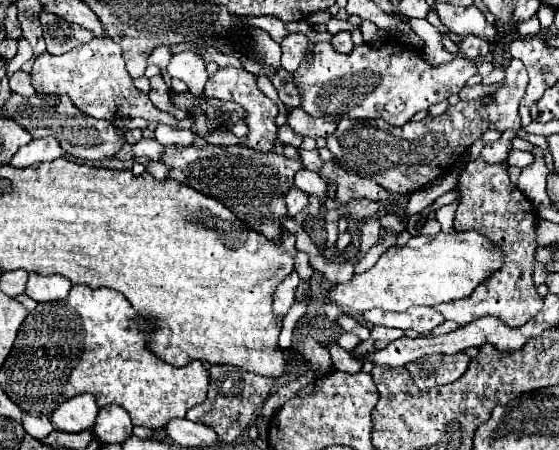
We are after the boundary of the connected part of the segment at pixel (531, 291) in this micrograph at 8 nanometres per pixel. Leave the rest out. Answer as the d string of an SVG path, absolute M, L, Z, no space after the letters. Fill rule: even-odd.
M480 156L470 160L470 164L466 164L466 168L460 176L460 194L462 194L462 200L460 200L456 216L454 216L454 230L476 230L476 232L484 234L486 238L490 238L504 250L506 264L502 266L502 272L496 272L490 280L486 280L484 284L478 286L478 312L462 312L462 314L442 312L442 314L446 320L454 320L458 326L470 324L470 322L474 322L474 318L478 320L482 316L496 316L510 328L518 328L518 326L526 324L528 320L532 320L542 310L542 298L538 296L534 280L532 280L534 262L536 262L536 246L538 246L536 244L534 204L516 188L516 184L510 182L510 178L504 170L504 164L486 164L484 160L480 160Z

